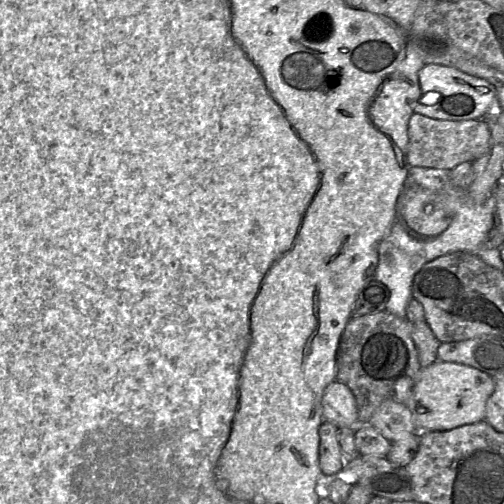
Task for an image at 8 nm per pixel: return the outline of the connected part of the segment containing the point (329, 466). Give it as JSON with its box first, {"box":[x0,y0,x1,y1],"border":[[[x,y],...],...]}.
{"box":[319,420,345,476],"border":[[[323,420],[319,428],[319,466],[325,476],[338,474],[344,467],[345,458],[338,438],[338,428],[335,424]]]}

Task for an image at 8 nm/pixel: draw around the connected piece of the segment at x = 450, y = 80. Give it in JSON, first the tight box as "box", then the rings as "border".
{"box":[411,63,500,121],"border":[[[427,63],[419,71],[420,97],[411,107],[415,113],[450,121],[466,121],[498,116],[500,106],[495,88],[481,77],[452,66]]]}

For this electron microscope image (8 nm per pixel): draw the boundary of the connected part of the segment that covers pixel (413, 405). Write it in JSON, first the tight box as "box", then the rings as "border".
{"box":[406,360,494,430],"border":[[[437,360],[418,372],[406,407],[420,430],[452,430],[485,420],[486,403],[494,388],[493,378],[476,368]]]}

